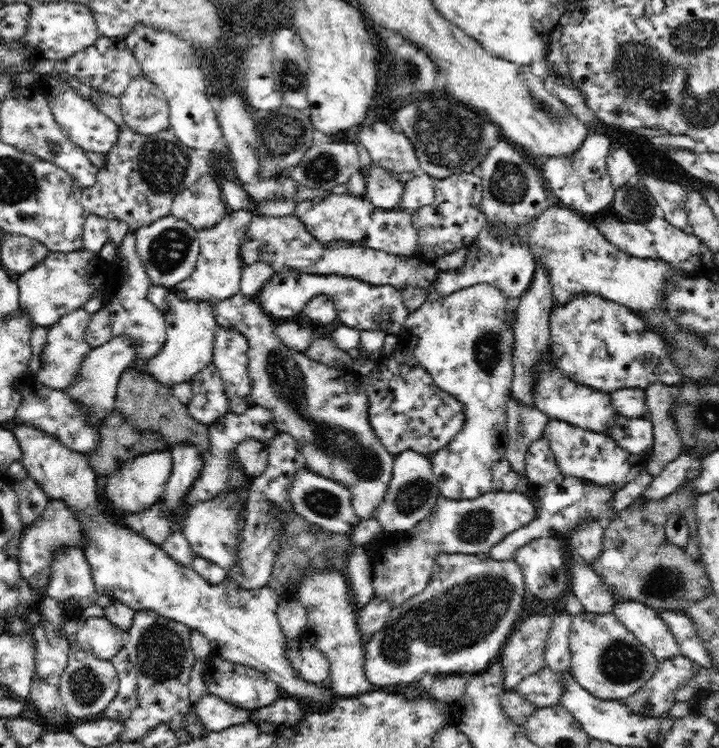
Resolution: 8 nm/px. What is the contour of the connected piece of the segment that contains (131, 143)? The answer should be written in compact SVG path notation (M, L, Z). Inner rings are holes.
M106 94L100 97L95 104L118 125L118 140L107 152L106 164L97 172L94 186L83 188L81 205L87 214L126 222L136 230L170 214L174 197L208 175L211 168L208 157L183 145L170 130L149 135L134 132L124 122L120 99Z

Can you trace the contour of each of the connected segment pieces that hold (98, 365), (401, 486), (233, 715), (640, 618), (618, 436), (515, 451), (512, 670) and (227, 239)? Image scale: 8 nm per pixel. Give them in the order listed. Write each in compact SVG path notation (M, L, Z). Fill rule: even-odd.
M127 336L113 337L108 344L91 350L82 360L82 366L80 366L80 370L76 374L78 375L78 380L70 388L64 389L64 393L68 397L87 408L87 416L89 416L89 422L93 426L102 426L102 422L117 409L114 402L116 400L116 392L118 392L119 376L124 368L132 366L136 352L135 346L133 346L132 342L129 342Z
M404 450L395 455L392 478L382 504L374 512L374 518L380 522L385 532L408 532L416 524L425 520L435 508L436 498L441 494L436 482L438 479L433 473L429 456L414 450Z
M207 692L198 702L191 706L198 721L208 729L208 732L218 732L248 722L248 709L231 705L230 703Z
M620 600L612 613L659 660L672 660L681 655L676 637L657 609L638 600Z
M617 416L608 436L632 454L648 456L653 449L652 424L644 418Z
M508 394L506 413L508 423L508 446L506 459L518 474L527 474L526 455L531 442L542 438L546 424L551 420L535 407L526 407L512 394Z
M552 612L536 613L518 623L498 658L504 665L504 686L514 691L526 676L546 667L544 652L552 630Z
M231 211L214 228L200 230L197 236L199 255L194 272L190 278L174 286L174 288L170 288L168 292L173 293L180 300L210 301L210 303L216 303L240 294L240 282L244 266L239 252L241 242L244 240L245 228L251 218L255 216L256 212Z

